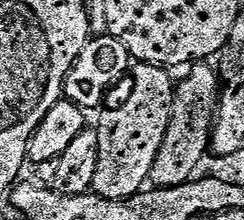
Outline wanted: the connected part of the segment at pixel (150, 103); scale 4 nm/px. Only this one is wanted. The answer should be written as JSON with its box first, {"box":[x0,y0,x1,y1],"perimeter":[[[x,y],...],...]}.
{"box":[92,63,173,200],"perimeter":[[[137,63],[130,72],[132,89],[117,108],[101,111],[98,134],[98,170],[94,170],[92,192],[103,200],[127,200],[149,183],[154,158],[166,138],[166,126],[172,113],[173,73],[153,64]]]}

